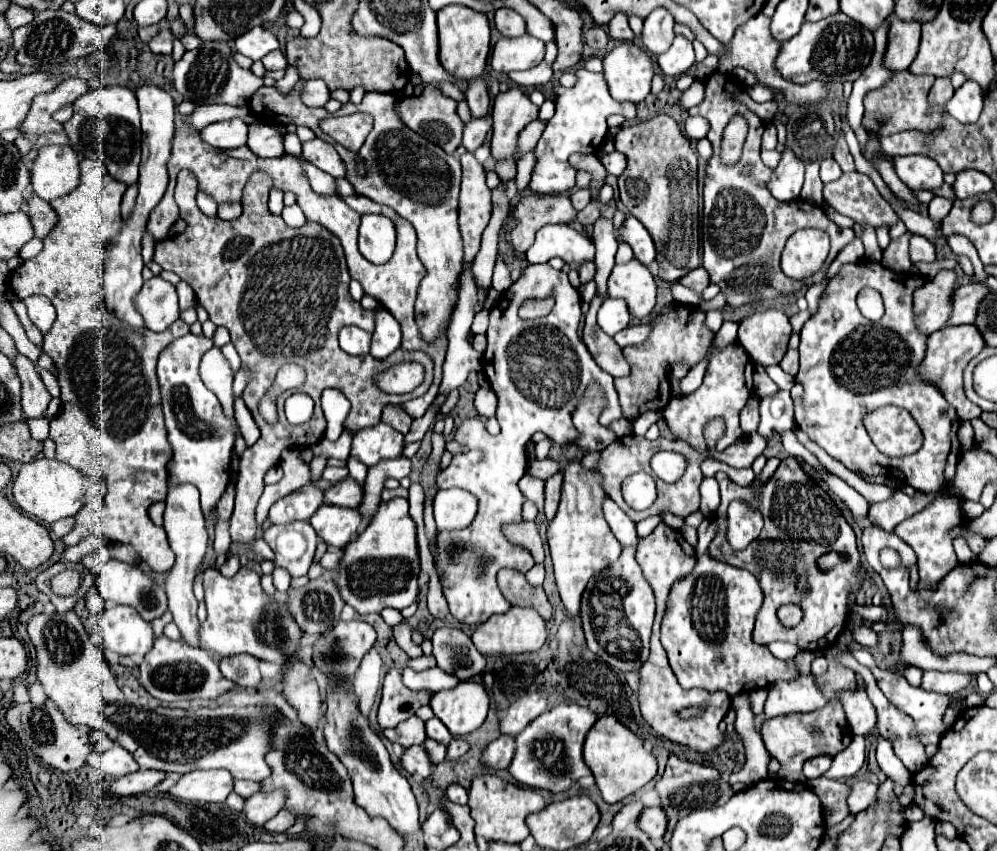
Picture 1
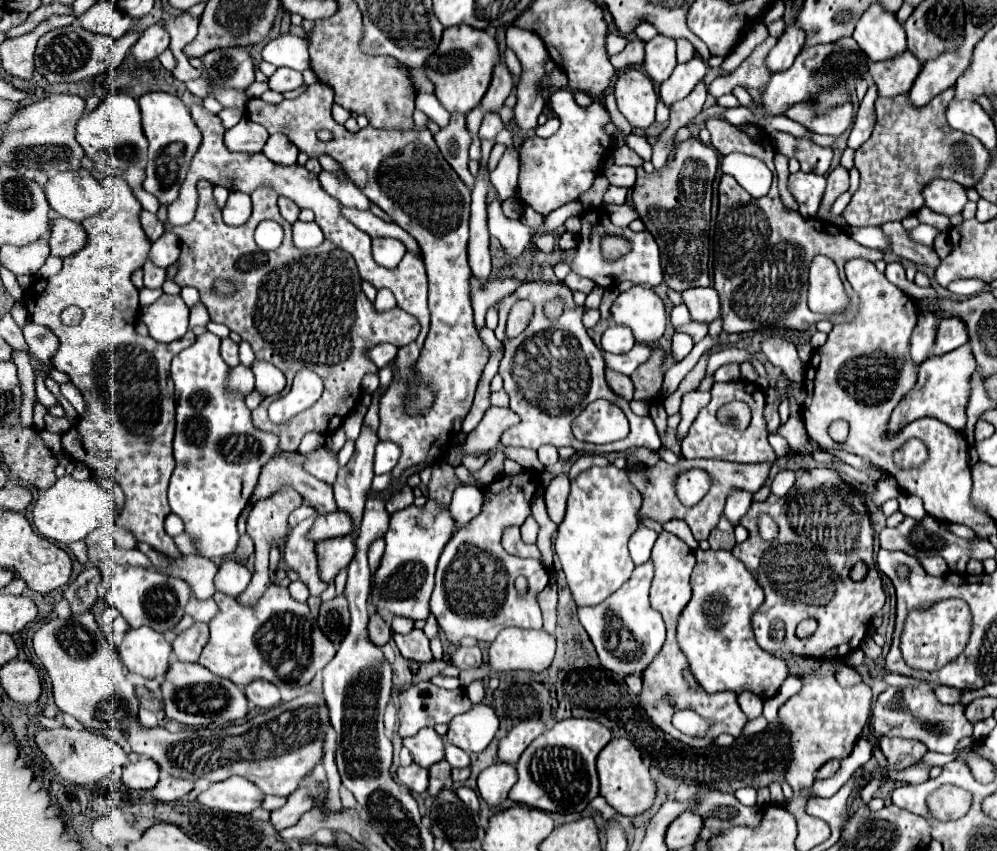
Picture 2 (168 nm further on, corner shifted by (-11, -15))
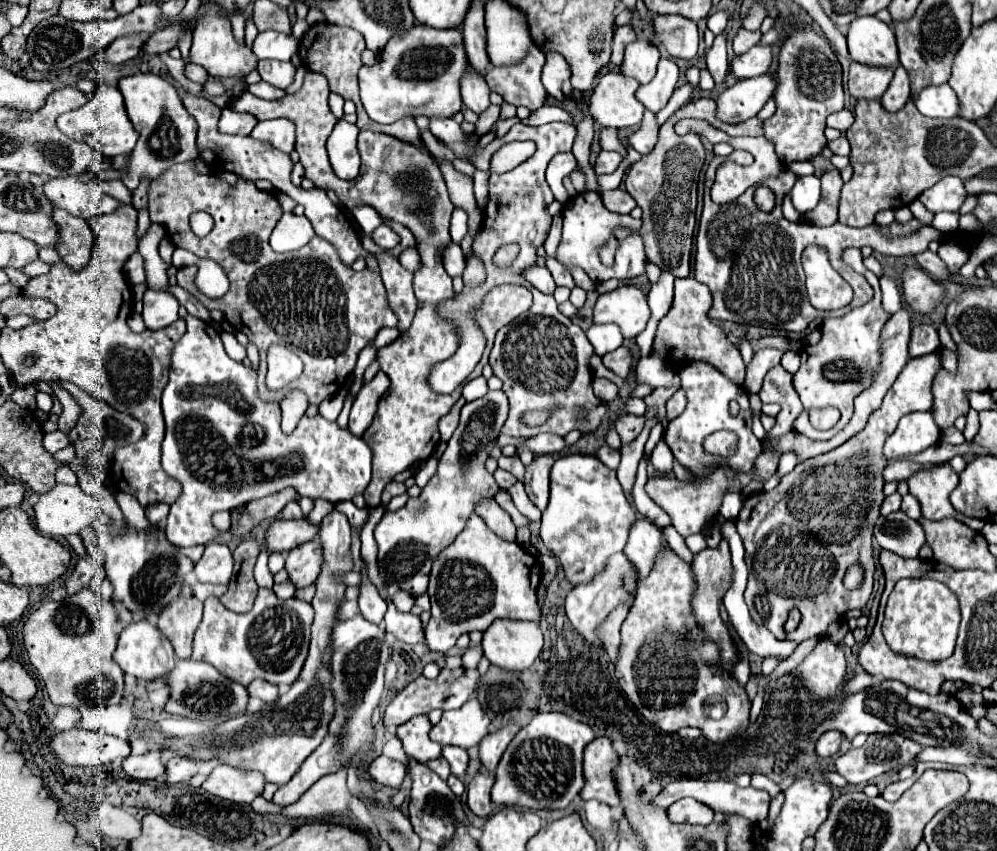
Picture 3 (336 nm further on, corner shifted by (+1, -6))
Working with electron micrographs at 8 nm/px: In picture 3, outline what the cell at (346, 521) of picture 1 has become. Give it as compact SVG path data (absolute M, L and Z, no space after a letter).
M316 539L292 549L286 557L286 571L296 589L308 587L316 581L322 563L322 547Z

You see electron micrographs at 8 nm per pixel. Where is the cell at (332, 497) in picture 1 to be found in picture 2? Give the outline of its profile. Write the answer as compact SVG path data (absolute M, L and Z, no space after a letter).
M336 510L332 514L318 516L308 536L314 542L320 542L320 540L326 540L326 538L344 536L348 532L352 532L352 520L348 520L348 516L344 516L340 510Z

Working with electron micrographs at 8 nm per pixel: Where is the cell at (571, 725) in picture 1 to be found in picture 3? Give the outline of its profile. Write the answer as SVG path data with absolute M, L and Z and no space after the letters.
M540 713L512 739L504 751L492 787L496 805L526 807L526 809L564 809L584 787L582 751L594 739L594 731L564 713Z

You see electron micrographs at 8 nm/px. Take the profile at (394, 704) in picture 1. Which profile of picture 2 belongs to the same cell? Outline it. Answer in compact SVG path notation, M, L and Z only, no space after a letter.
M418 682L412 684L410 688L406 688L400 694L400 712L398 712L398 720L400 720L400 728L398 734L402 738L408 736L416 736L416 732L424 726L436 726L436 724L448 724L456 714L468 712L468 708L472 708L472 702L468 706L468 696L464 688L458 690L444 690L434 686L432 682Z

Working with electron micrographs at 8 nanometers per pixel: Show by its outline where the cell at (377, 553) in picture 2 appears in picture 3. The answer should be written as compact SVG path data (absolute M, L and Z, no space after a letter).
M368 581L362 583L358 603L360 603L360 613L364 615L364 619L368 619L372 623L380 623L384 619L386 601L380 597L376 587L372 587L372 583L368 583Z

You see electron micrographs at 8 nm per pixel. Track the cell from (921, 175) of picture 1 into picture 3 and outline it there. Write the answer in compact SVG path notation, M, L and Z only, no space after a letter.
M944 177L938 181L934 187L926 189L920 193L920 201L930 213L940 213L940 211L958 211L966 199L966 189L964 181L956 177Z

